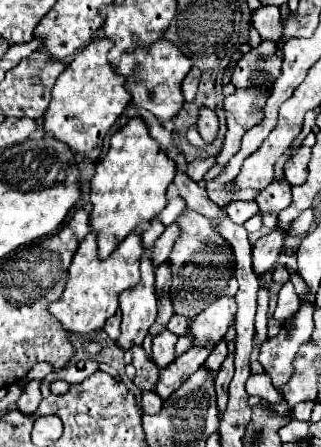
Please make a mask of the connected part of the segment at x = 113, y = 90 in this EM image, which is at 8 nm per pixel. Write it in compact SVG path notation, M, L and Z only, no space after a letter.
M93 39L83 47L55 83L51 105L43 115L45 133L51 133L53 139L65 143L75 155L81 153L91 161L99 159L105 135L131 101L131 95L123 87L123 77L115 75L107 61L109 49L111 41L107 39Z

